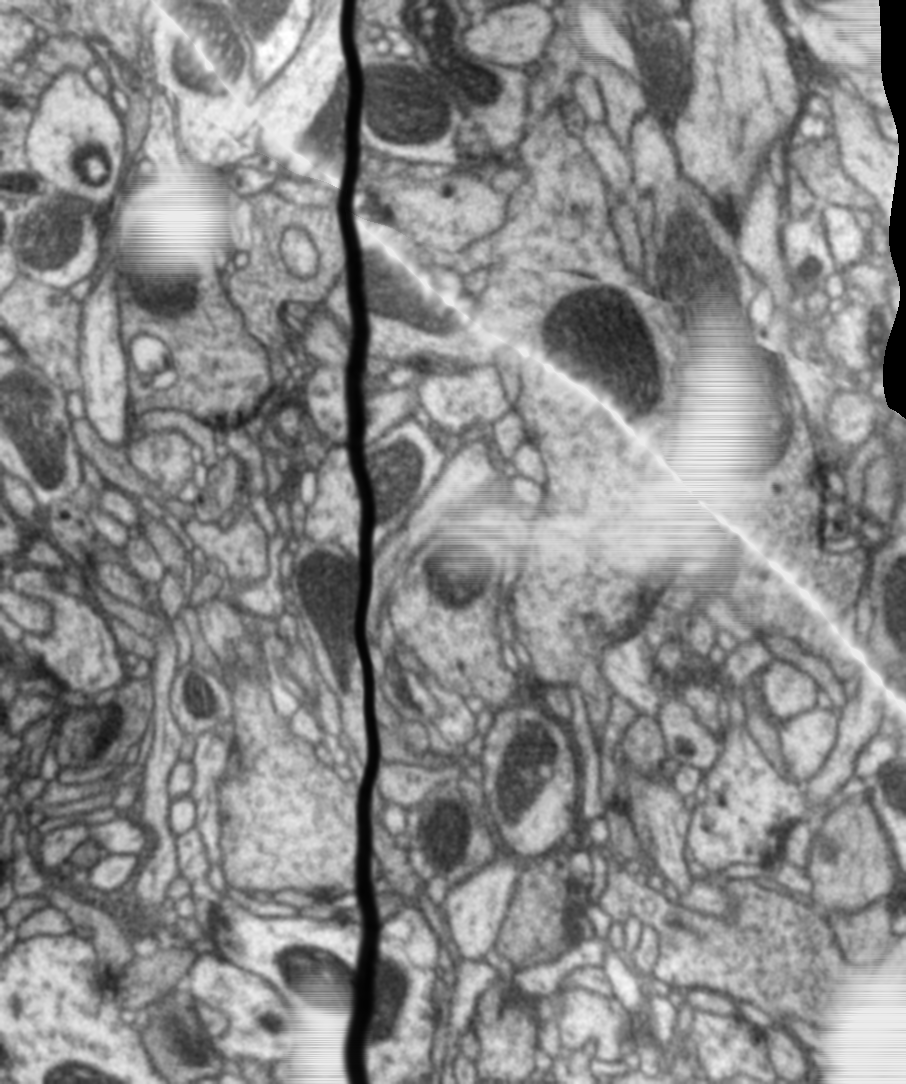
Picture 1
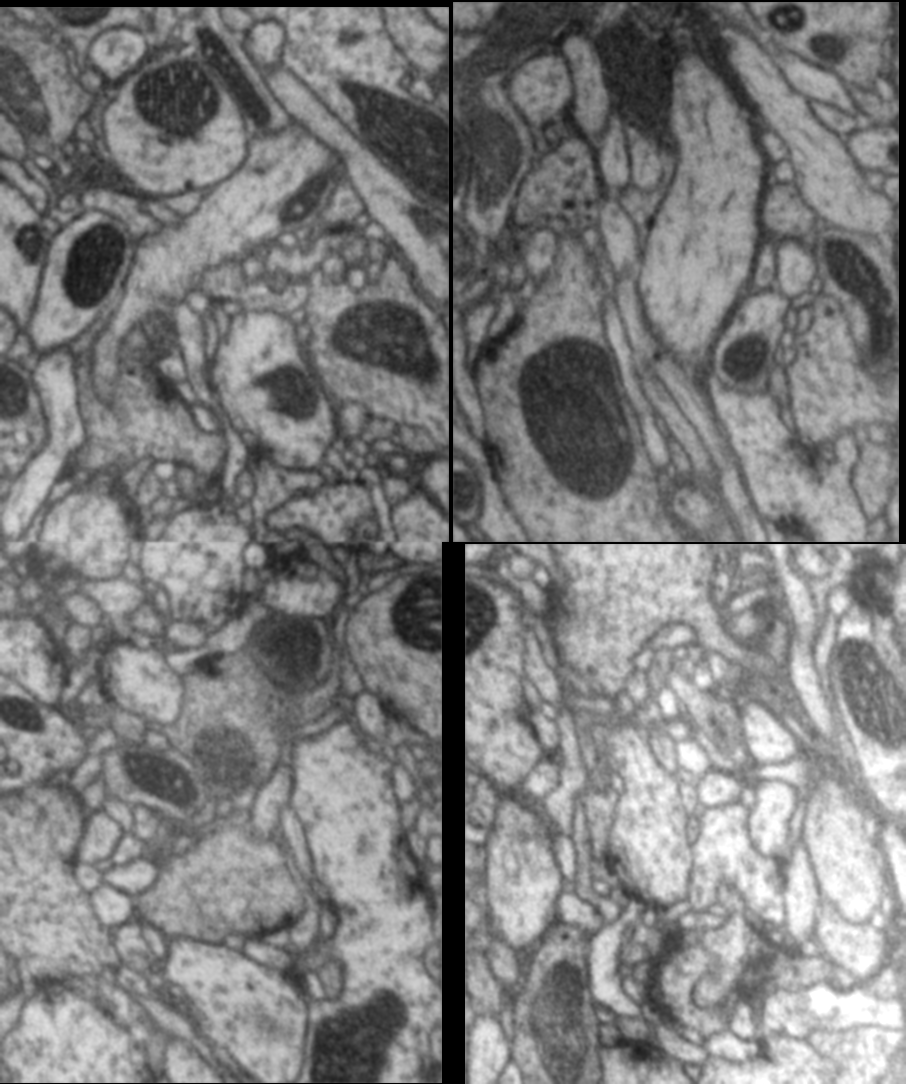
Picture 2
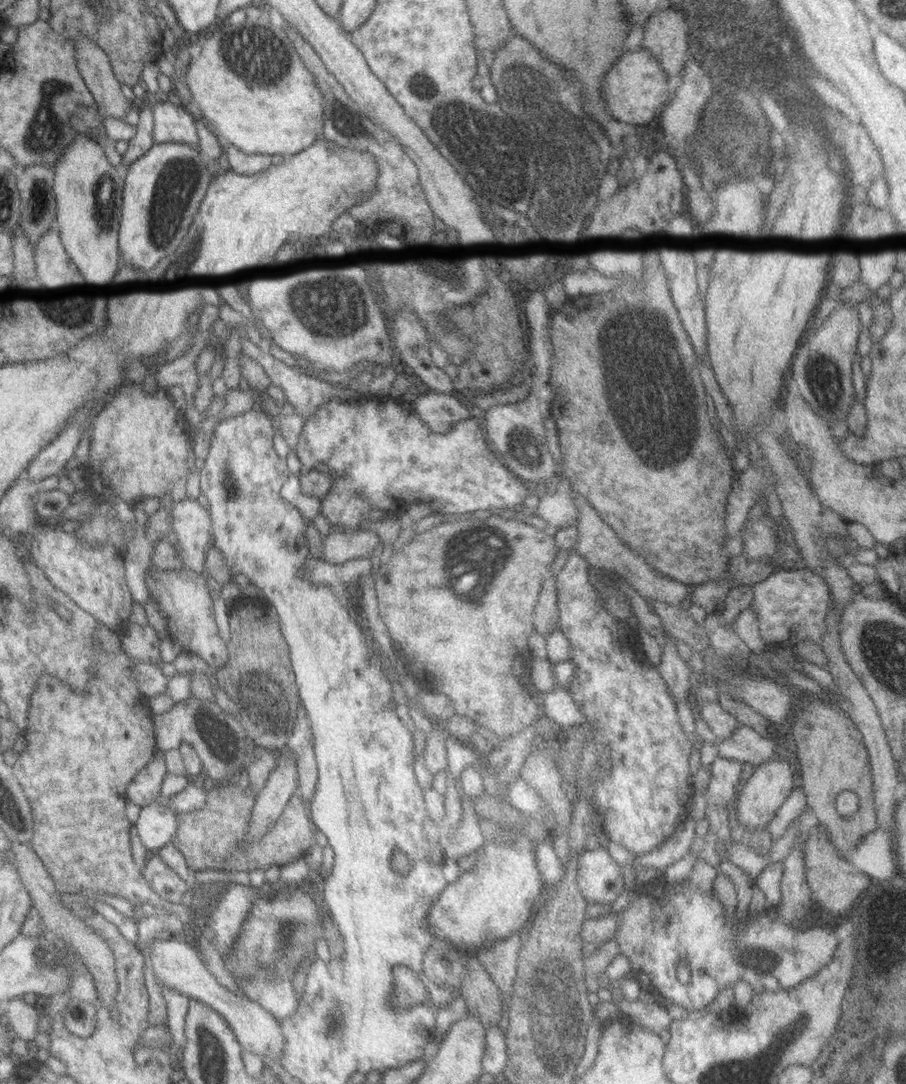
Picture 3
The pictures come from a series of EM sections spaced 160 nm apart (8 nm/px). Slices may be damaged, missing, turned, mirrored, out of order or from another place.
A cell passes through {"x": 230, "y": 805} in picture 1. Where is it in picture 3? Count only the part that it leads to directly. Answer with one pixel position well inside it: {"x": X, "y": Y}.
{"x": 217, "y": 838}

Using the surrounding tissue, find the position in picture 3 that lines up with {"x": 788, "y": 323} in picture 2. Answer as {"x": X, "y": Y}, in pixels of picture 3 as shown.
{"x": 873, "y": 322}

